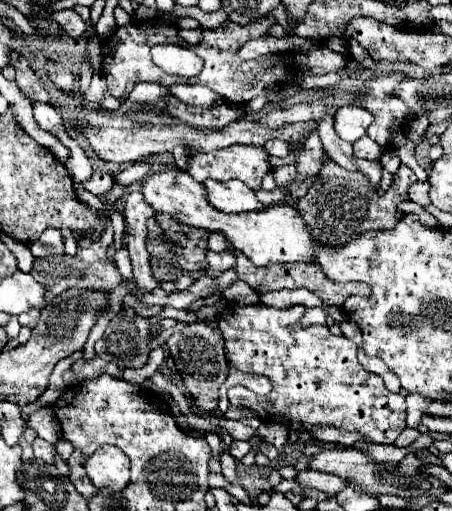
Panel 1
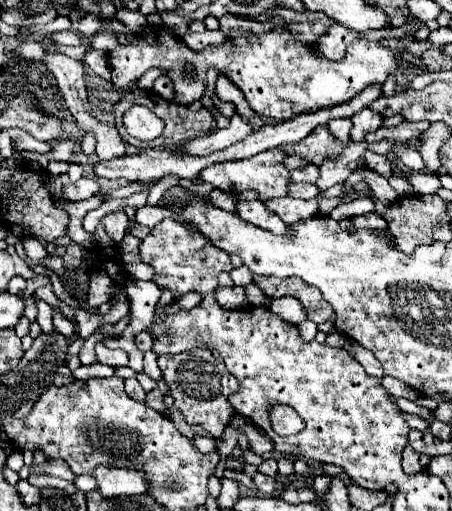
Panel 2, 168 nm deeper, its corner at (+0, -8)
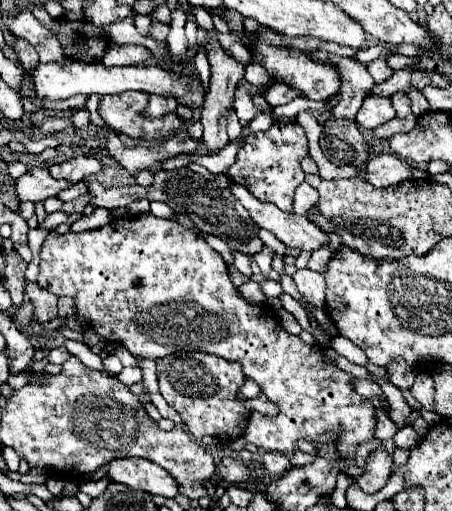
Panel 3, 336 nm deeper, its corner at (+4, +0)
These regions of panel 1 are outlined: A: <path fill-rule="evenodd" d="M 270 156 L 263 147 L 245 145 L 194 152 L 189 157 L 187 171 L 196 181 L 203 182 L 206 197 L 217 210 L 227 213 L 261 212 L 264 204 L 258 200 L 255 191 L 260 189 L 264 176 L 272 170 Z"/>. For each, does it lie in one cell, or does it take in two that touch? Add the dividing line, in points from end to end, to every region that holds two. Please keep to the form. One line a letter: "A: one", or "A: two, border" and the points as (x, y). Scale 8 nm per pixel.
A: two, border (203, 182), (208, 178), (219, 181), (236, 178), (244, 181), (254, 191)

